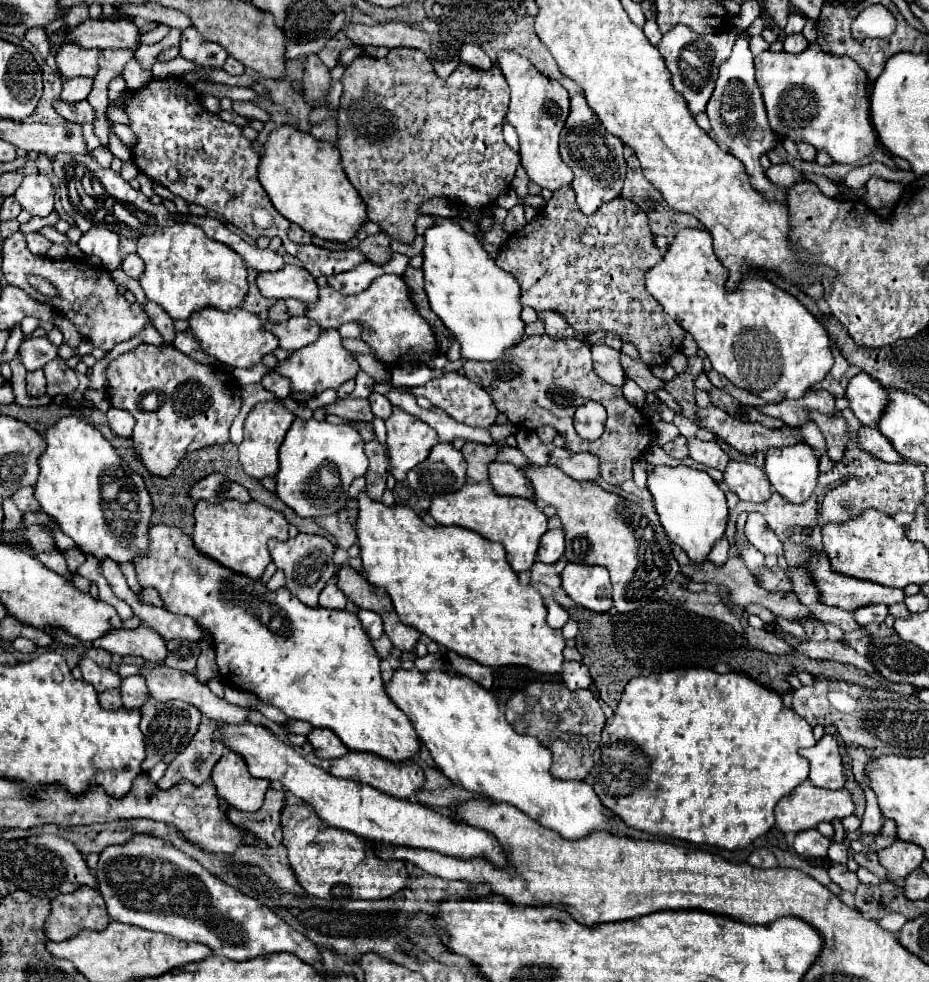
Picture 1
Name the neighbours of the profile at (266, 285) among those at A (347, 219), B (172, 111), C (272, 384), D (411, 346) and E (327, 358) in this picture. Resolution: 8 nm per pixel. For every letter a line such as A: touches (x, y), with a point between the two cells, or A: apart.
A: apart
B: touches (307, 271)
C: apart
D: touches (302, 300)
E: apart

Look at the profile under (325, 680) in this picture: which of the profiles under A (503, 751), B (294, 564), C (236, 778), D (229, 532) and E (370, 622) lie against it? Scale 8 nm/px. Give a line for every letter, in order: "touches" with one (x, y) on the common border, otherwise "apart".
A: touches (401, 712)
B: touches (299, 599)
C: apart
D: touches (218, 562)
E: touches (362, 627)

